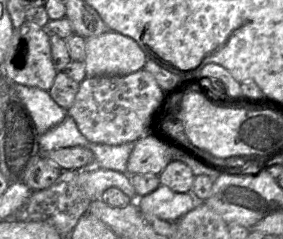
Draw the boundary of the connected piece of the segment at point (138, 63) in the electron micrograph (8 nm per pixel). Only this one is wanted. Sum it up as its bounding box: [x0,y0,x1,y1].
[85,31,146,77]

